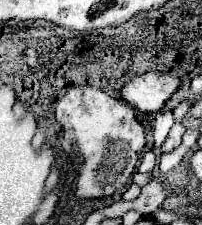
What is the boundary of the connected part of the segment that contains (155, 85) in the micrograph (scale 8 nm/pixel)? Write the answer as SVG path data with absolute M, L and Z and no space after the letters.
M147 71L143 75L131 75L125 81L125 85L121 87L121 97L125 101L133 103L143 113L155 113L177 91L177 87L179 87L179 79L175 79L171 73L167 73L167 71Z

